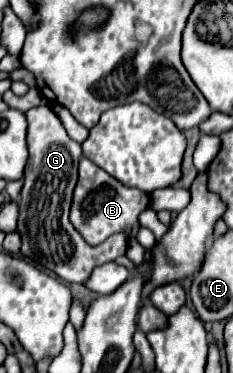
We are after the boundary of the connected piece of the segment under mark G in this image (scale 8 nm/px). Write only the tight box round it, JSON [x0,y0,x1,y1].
[18,106,126,284]

